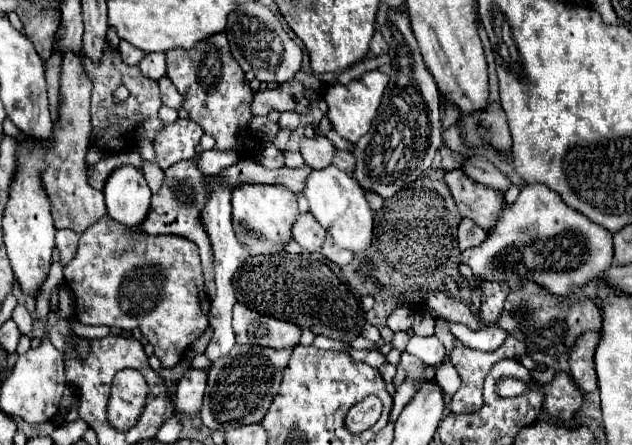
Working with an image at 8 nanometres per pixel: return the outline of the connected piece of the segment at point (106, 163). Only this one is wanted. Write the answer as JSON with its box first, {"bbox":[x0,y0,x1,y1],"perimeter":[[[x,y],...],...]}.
{"bbox":[88,151,142,191],"perimeter":[[[126,151],[126,153],[116,153],[110,157],[100,159],[94,165],[88,165],[88,181],[94,189],[102,191],[102,187],[106,185],[108,177],[112,175],[114,169],[122,167],[122,165],[134,165],[136,169],[142,171],[142,157],[138,151]]]}

